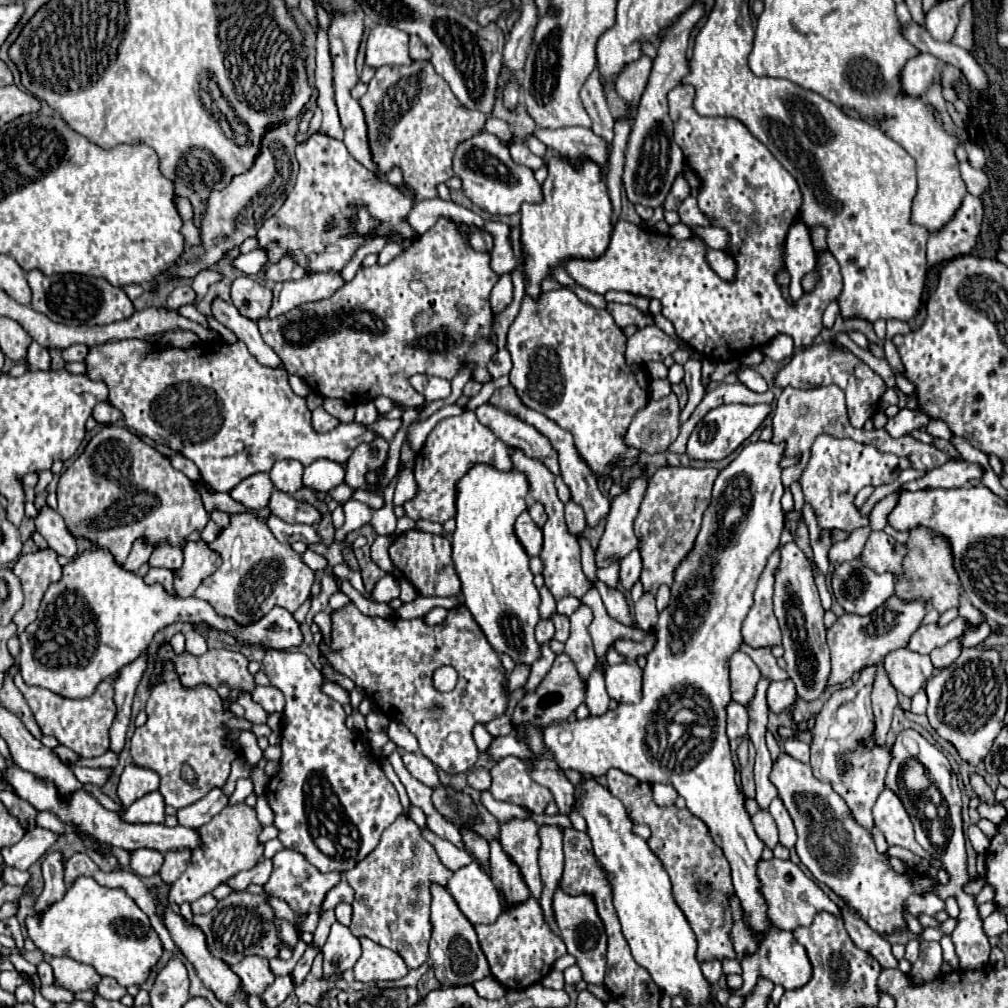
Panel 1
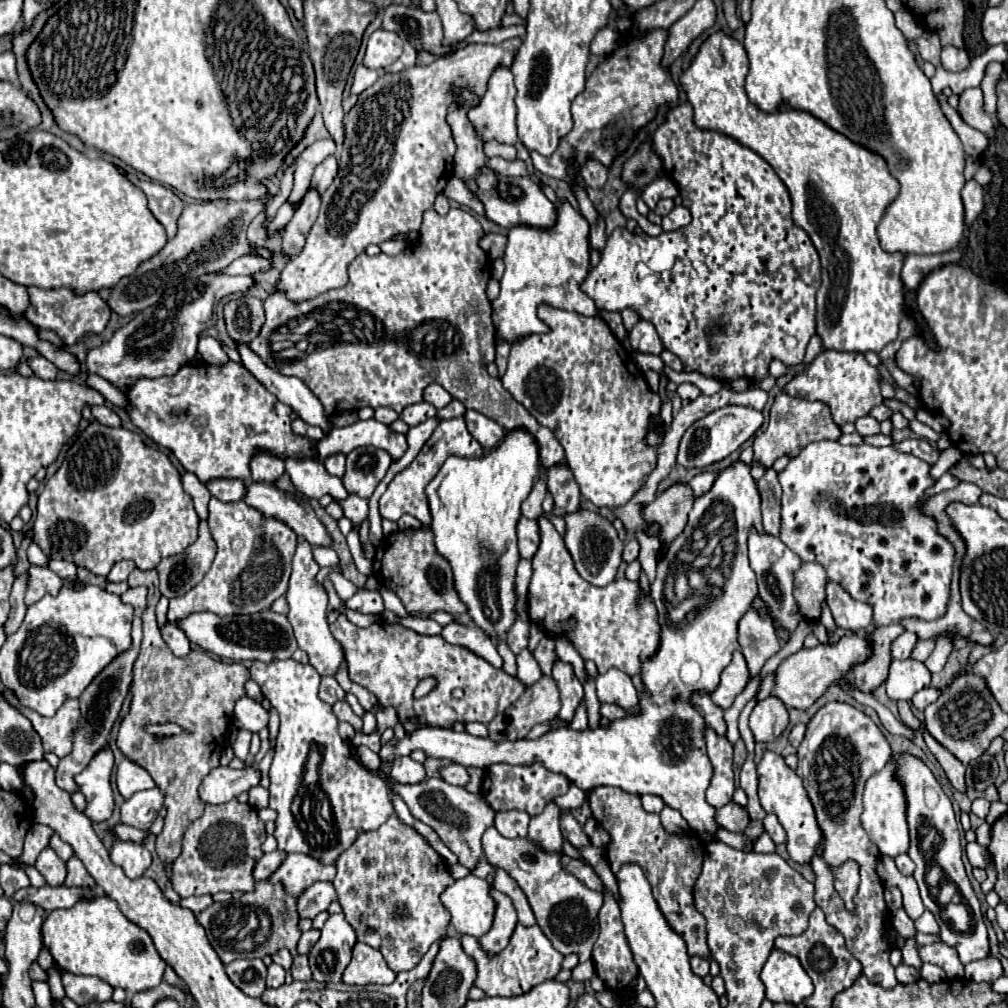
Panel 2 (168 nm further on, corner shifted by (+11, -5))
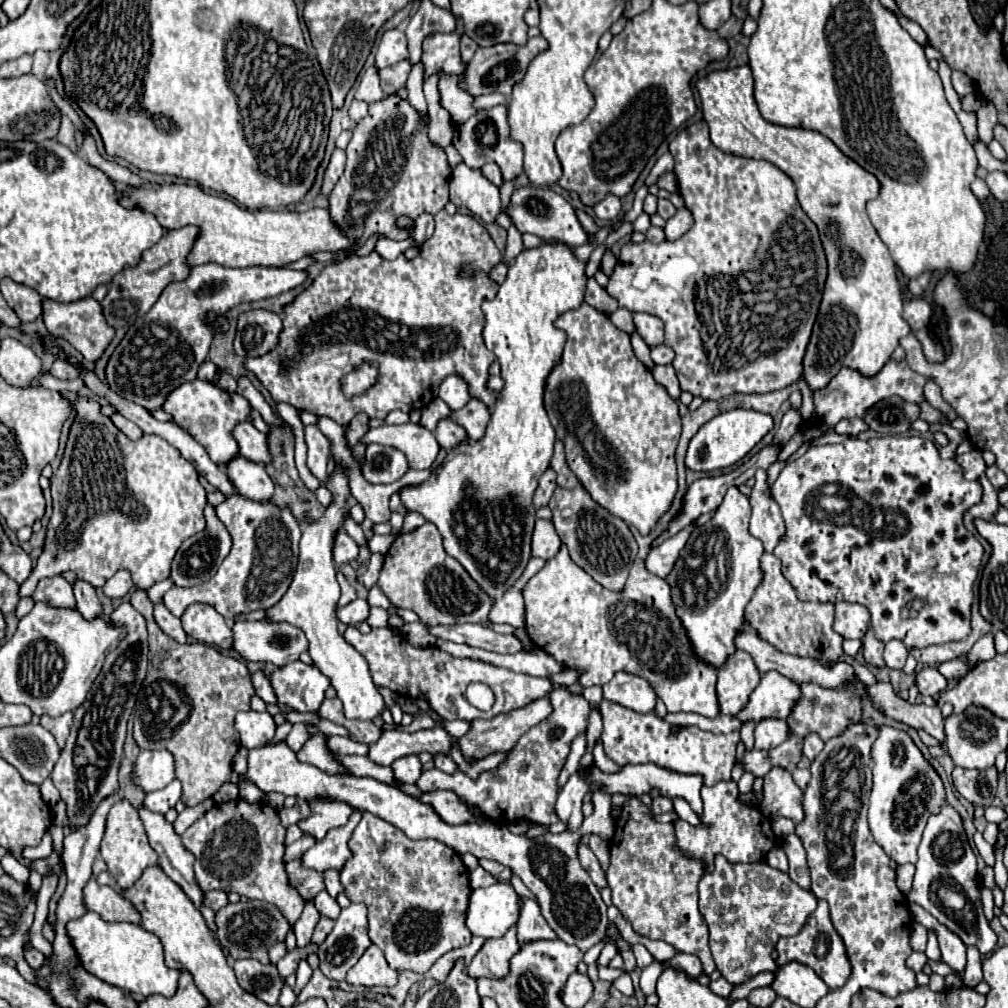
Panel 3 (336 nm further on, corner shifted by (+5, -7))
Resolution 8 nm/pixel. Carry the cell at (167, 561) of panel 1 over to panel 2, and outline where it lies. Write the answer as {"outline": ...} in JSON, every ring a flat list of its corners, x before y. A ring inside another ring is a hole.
{"outline":[[134,570,128,576,128,586,146,586,148,588,148,606,142,614,144,640,140,656,134,664,134,682,132,682,132,704,130,712,120,724,118,730,118,748,126,758,134,760,150,772,158,788,164,792,164,806,168,810,166,824,162,834,156,840,156,852,162,862,172,862,180,854,180,836,192,820,200,818,204,812,204,802,198,796,200,782,210,774,212,768,220,766,220,756,226,748,226,732,230,728,232,712,236,700,246,696,244,684,248,682,248,668,240,662,222,662,214,660,206,652,192,650,188,656,178,658,166,646,160,636,160,628,154,616,156,600,160,600,158,590,158,572,140,572],[174,722,182,728,180,734,156,736,144,730,148,724]]}

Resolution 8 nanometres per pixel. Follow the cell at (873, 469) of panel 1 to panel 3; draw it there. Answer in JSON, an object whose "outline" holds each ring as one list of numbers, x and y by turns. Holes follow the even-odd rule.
{"outline":[[892,435,884,436,884,438,870,438,870,440,860,440,860,438,850,438,842,444,832,444,832,446,812,446,808,448,808,452,798,458,796,462,784,466,784,470,780,472,780,476,776,478,776,482,772,484,772,496,780,506,780,514,786,522,786,536,780,540,780,544,774,548,774,554,780,558,782,562,782,572,784,576,792,582,792,586,796,588,800,600,814,600,814,602,858,602,864,604,870,610,872,616,872,628,876,632,876,636,882,642,890,642,894,638,902,640,908,648,916,646,916,648,924,648,930,644,944,644,950,640,964,640,970,632,970,606,972,606,972,586,974,580,978,576,978,568,982,564,982,544,964,528,962,524,962,514,966,508,974,506,980,502,982,498,982,486,978,482,968,482,962,476,962,468,954,462,954,460,942,460,938,456,938,448,934,446,934,442,922,438,922,436,903,436],[830,482,838,482,842,486,846,486,848,490,852,490,860,500,864,500,868,504,868,508,860,512,826,512,822,508,818,508,816,504,816,496,820,492,820,488,824,484],[894,510,894,532,884,532,886,528,886,512]]}

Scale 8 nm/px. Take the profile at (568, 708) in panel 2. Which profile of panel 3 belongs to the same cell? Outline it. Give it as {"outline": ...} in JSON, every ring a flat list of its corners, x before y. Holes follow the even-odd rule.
{"outline":[[560,686,554,692,550,692,550,702,554,706,554,712,540,724,536,724,532,730,528,730,518,744,512,748,510,756,494,770,484,772,476,782,470,780,460,770,452,776,444,774,438,768,426,770,420,776,420,784,416,784,420,790,454,790,460,794,470,806,476,806,486,820,492,820,496,824,512,822,512,820,528,820,536,824,554,824,558,822,554,812,554,802,558,798,560,786,558,776,560,770,568,758,570,742,574,736,582,730,586,730,586,718,590,716,590,704,582,698,582,694,576,694,570,690,570,686]]}

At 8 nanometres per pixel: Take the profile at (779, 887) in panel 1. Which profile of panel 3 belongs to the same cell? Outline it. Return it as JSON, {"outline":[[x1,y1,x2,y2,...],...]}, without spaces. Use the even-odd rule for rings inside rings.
{"outline":[[722,854,714,858,714,870,704,874,698,886,698,906,708,924,710,950,716,968,732,986,738,986,760,972,776,970,776,962,772,958,776,942,798,934,818,906,818,898,810,890,804,890,792,882,788,872,776,870,766,862,730,864,722,858],[750,870,760,874,758,882,748,880,746,874]]}

